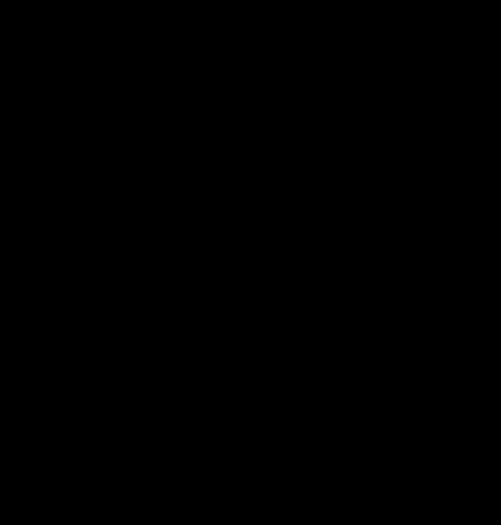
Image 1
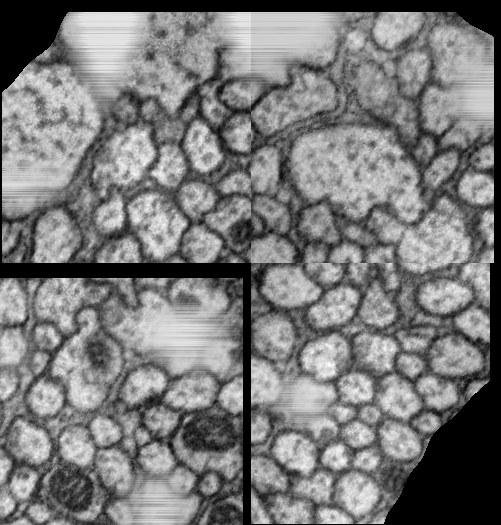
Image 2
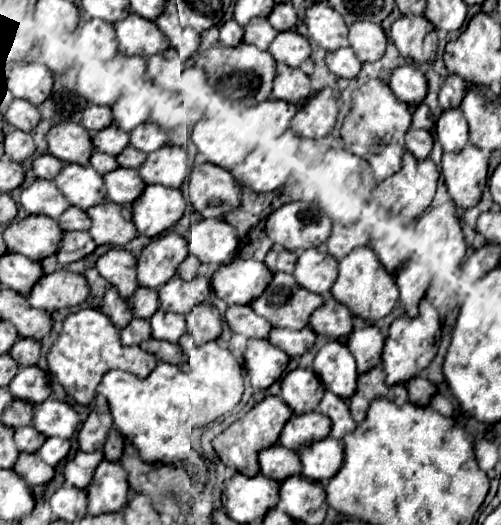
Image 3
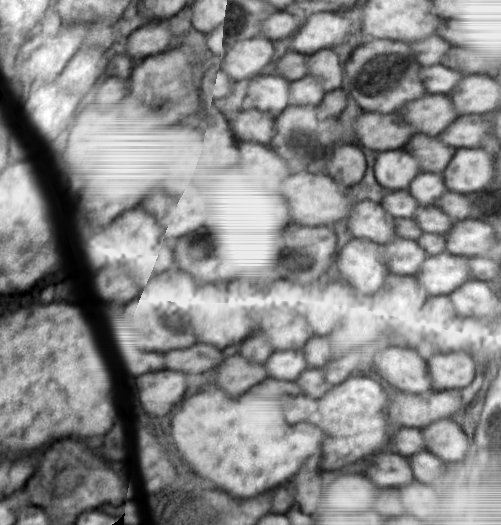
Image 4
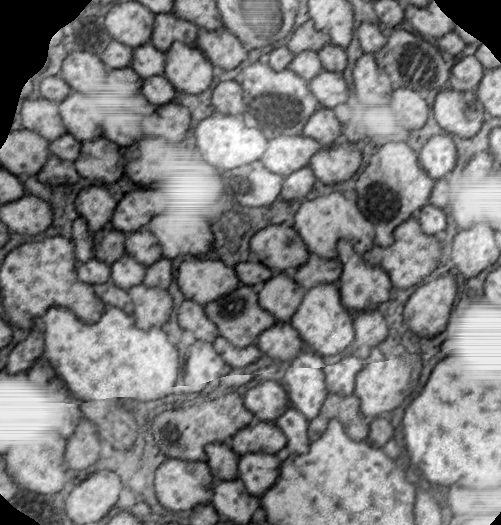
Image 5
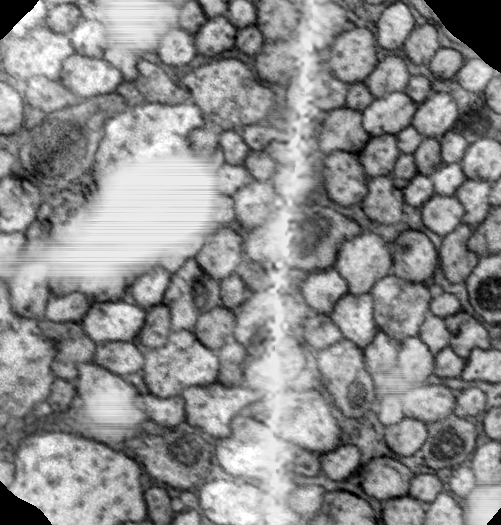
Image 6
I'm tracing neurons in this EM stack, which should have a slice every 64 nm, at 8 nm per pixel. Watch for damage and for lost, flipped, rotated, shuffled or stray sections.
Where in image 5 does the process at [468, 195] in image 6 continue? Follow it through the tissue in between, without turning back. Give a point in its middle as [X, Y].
[168, 28]

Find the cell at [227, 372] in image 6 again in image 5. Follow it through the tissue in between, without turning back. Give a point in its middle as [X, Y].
[329, 271]

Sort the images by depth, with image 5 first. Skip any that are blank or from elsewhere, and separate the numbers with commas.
5, 2, 3, 4, 6

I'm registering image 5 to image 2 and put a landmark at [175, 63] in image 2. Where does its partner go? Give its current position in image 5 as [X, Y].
[329, 477]

